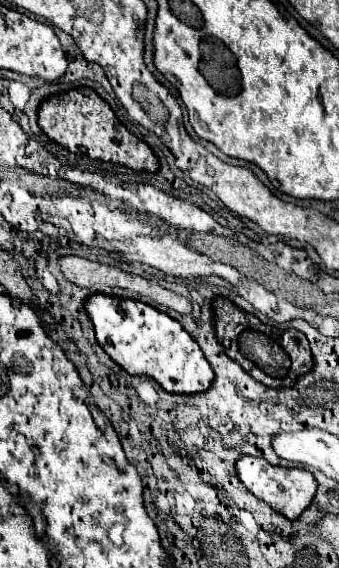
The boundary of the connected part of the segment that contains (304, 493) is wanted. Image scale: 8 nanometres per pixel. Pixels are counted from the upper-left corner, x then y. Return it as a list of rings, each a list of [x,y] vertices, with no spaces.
[[[242,457],[238,463],[236,463],[236,471],[238,471],[238,477],[240,481],[246,485],[248,491],[252,491],[258,499],[266,501],[274,511],[282,513],[286,519],[298,519],[300,513],[312,503],[314,495],[316,495],[316,479],[310,471],[304,471],[304,469],[286,469],[286,467],[276,467],[276,465],[270,465],[266,463],[264,459],[258,459],[258,457]]]

